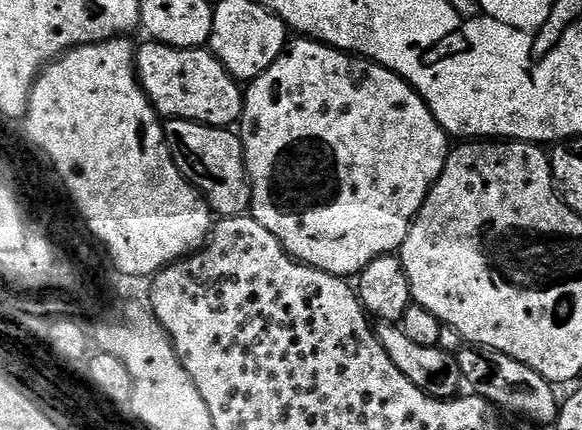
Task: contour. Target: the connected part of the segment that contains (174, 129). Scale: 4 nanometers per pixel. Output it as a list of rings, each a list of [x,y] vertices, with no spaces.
[[[167,119],[164,127],[172,162],[176,162],[182,177],[206,199],[211,213],[222,218],[243,215],[250,206],[250,175],[241,139],[235,133],[233,136],[230,128],[213,128],[194,120]]]

